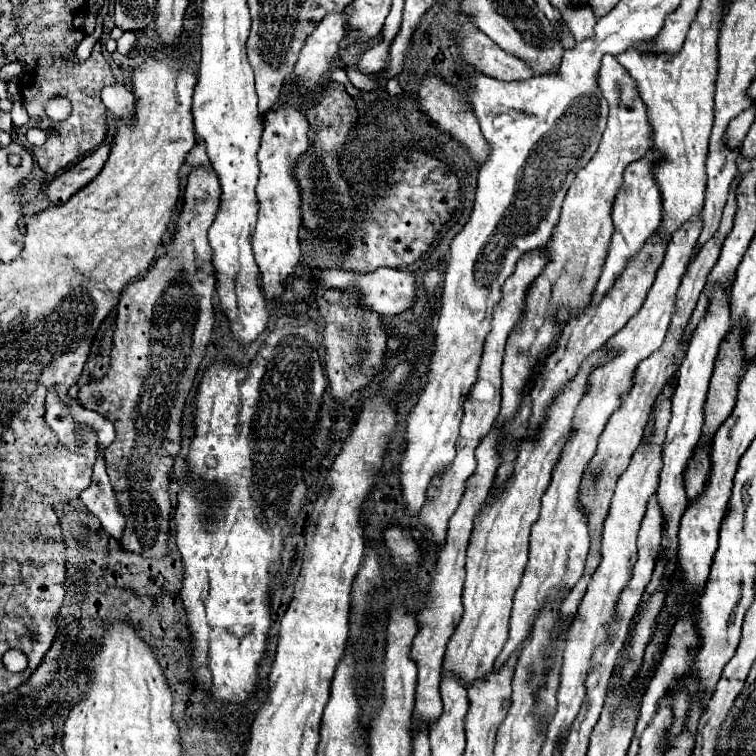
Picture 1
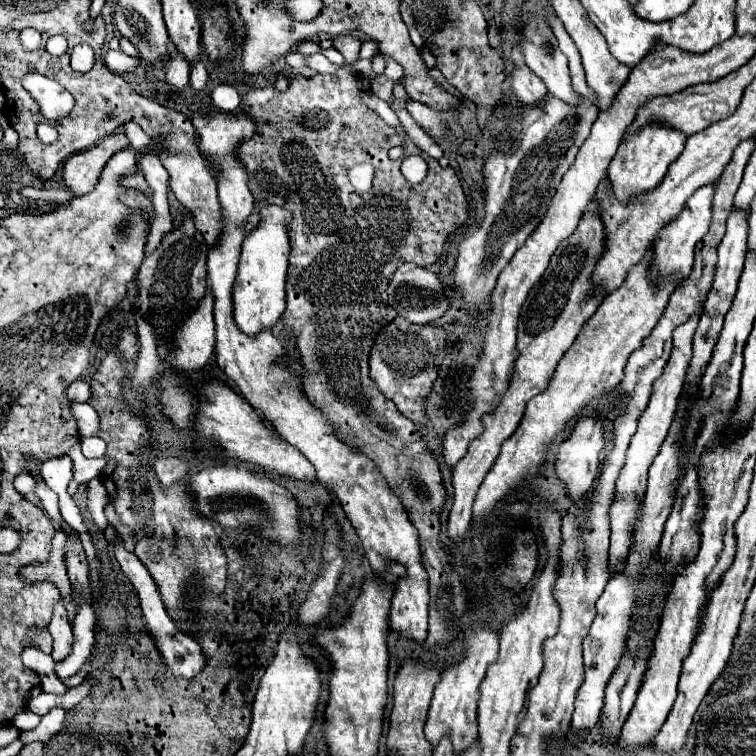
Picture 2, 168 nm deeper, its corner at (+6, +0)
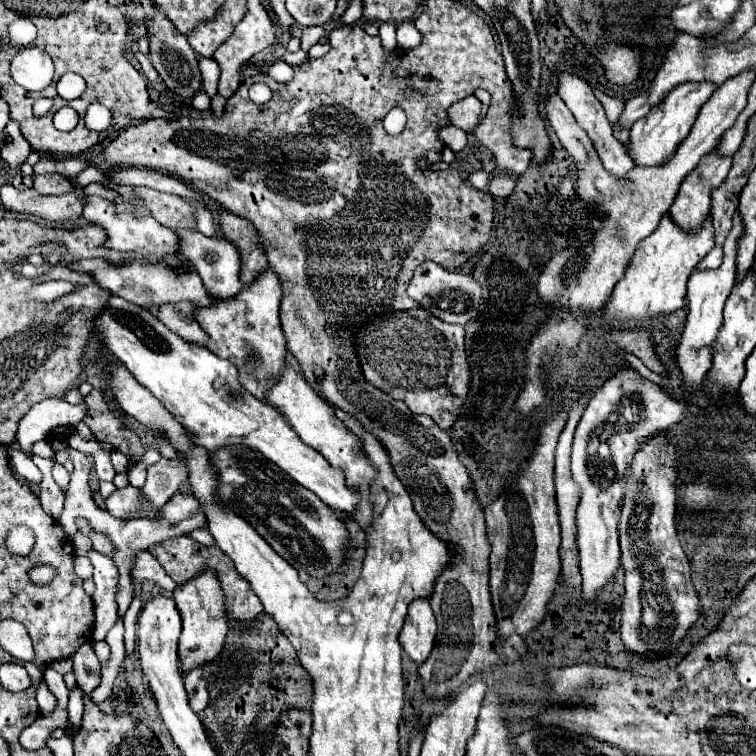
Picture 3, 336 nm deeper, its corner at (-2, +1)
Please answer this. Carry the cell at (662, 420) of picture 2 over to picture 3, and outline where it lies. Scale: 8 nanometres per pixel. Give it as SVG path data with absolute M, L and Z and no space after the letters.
M737 212L733 216L733 228L731 234L727 236L727 242L723 246L725 256L723 256L723 264L715 270L697 270L691 274L689 280L689 288L687 288L687 302L689 302L689 314L687 314L687 324L685 324L685 332L683 338L679 342L677 348L677 360L679 360L679 368L683 372L683 378L689 386L699 386L707 374L707 370L711 368L713 362L713 342L723 326L723 306L725 300L735 284L737 278L737 244L739 238L743 236L743 222L741 222L741 214Z

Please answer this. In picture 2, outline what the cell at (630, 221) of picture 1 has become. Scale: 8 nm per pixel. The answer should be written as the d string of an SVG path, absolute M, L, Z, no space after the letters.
M651 127L651 131L639 131L635 139L627 139L627 143L621 143L617 155L609 165L609 179L615 187L615 197L627 203L633 197L645 195L659 187L659 183L667 175L667 167L683 151L685 139L687 137L681 131L667 131L667 127Z

